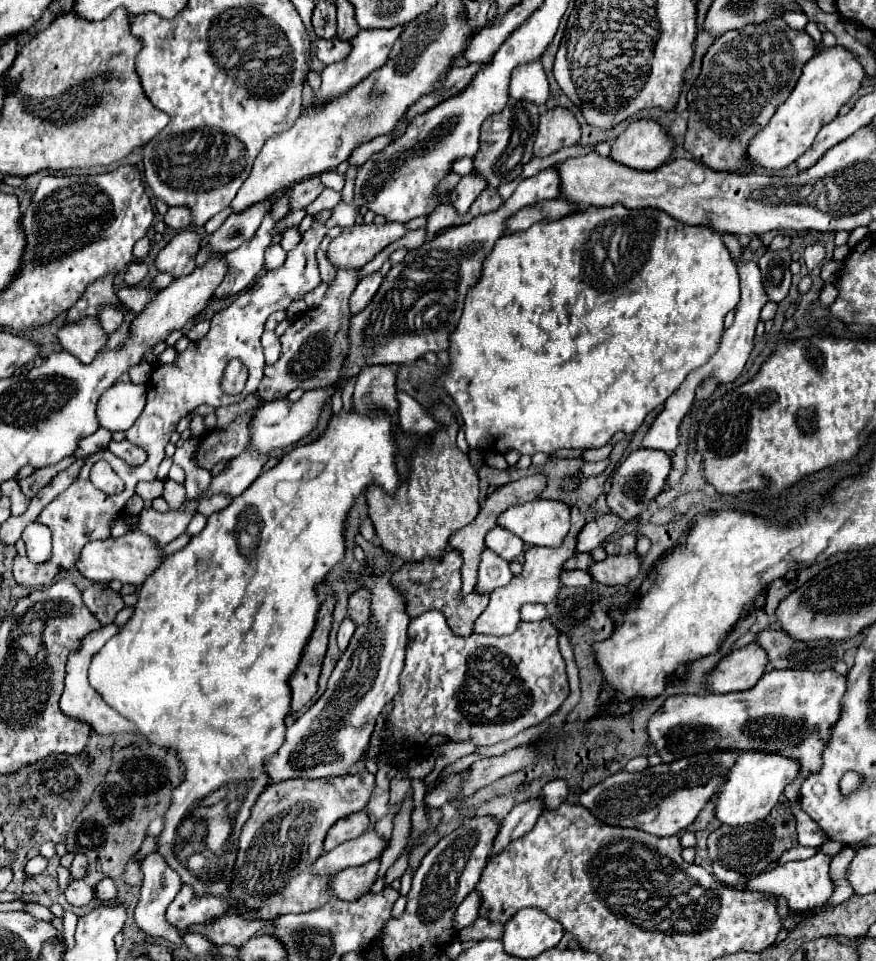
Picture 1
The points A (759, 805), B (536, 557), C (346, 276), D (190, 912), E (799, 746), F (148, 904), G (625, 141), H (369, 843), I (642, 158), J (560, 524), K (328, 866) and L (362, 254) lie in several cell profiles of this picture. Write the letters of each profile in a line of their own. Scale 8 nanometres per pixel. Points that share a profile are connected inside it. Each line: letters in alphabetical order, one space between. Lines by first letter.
A
B
C
D
E
F
G I
H K
J
L

